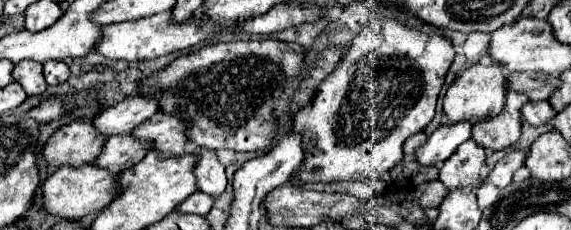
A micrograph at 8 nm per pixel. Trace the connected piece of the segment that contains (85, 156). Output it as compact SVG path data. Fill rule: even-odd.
M73 120L61 126L43 146L43 158L49 166L83 166L99 156L105 138L97 136L91 120Z

